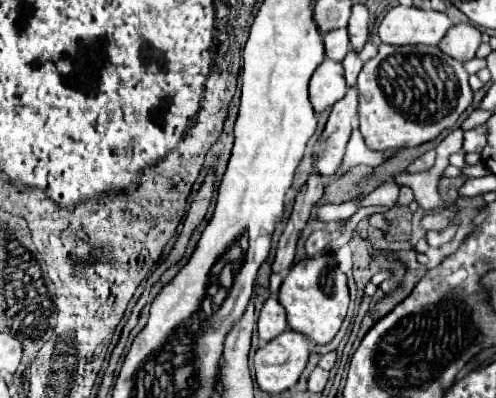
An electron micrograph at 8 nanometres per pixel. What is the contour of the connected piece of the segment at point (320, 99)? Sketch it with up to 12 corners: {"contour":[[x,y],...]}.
{"contour":[[325,59],[309,83],[317,113],[345,97],[343,65]]}

